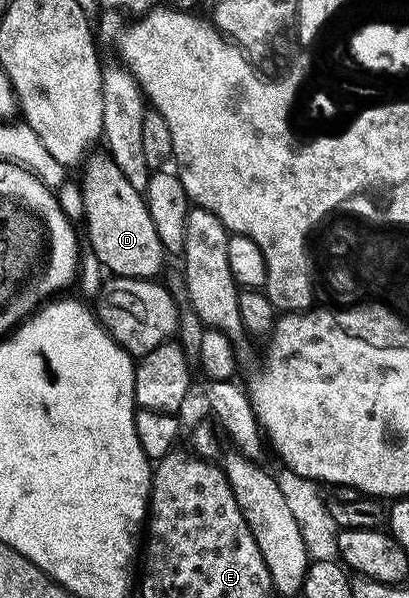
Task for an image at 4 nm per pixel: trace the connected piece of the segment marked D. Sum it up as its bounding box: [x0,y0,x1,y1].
[84,154,167,279]

